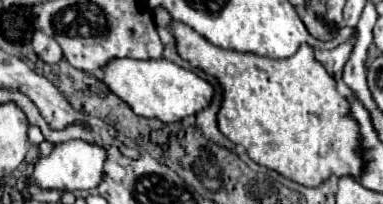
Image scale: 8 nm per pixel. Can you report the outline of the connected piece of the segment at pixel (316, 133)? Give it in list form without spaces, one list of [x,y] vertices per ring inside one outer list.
[[[171,20],[169,30],[177,42],[177,54],[191,66],[201,68],[205,74],[213,76],[219,82],[223,90],[223,102],[217,112],[217,126],[221,134],[233,144],[245,146],[253,162],[267,166],[297,184],[311,188],[319,186],[331,174],[351,174],[355,178],[361,174],[363,160],[359,156],[359,126],[349,118],[347,100],[337,92],[337,82],[315,60],[313,48],[309,44],[301,44],[299,50],[285,60],[273,60],[255,54],[217,48],[179,20]]]

